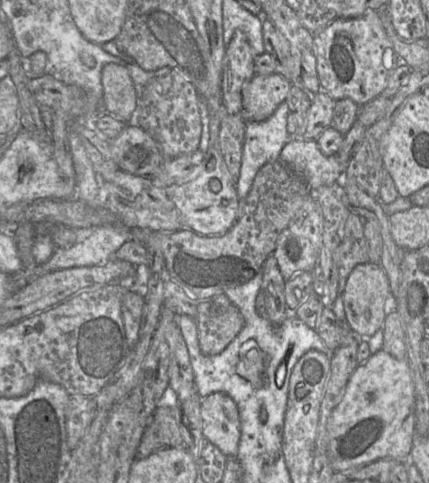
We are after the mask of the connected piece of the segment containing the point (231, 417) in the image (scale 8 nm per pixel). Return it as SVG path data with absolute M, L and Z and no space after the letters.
M215 392L201 402L202 433L228 458L236 458L241 436L237 405L226 393Z

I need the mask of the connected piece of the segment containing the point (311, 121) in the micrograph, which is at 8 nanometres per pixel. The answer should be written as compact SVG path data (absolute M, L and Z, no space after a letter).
M321 90L312 96L305 120L305 130L300 139L316 140L331 125L335 100Z

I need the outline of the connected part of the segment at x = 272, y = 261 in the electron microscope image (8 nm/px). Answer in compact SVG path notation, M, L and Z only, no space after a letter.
M270 254L262 266L262 281L255 299L255 309L259 316L273 326L280 326L287 318L294 316L285 300L285 280L277 260Z

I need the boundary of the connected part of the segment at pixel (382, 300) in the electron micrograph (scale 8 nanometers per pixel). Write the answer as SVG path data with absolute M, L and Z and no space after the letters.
M359 264L352 270L342 293L342 299L345 321L360 339L367 339L383 328L385 314L390 313L391 305L387 308L387 299L390 295L392 294L389 280L379 264Z

